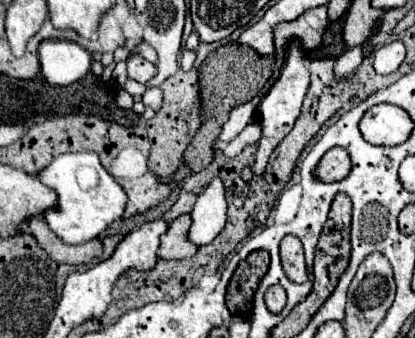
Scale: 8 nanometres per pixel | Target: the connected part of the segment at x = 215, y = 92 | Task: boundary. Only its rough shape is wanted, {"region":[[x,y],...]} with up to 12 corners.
{"region":[[222,45],[198,69],[202,125],[192,173],[214,157],[230,111],[270,79],[274,57]]}

